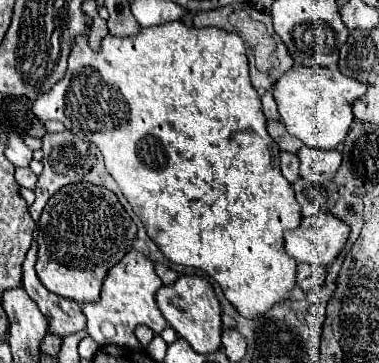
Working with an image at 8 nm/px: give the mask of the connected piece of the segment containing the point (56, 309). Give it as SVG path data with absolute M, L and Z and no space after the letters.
M37 241L31 245L31 249L27 251L27 257L23 261L23 287L27 289L29 297L37 303L39 311L43 311L43 315L49 321L49 333L55 333L59 337L67 337L67 335L75 335L79 331L85 329L85 317L81 307L71 301L71 299L63 299L55 293L51 293L37 277L35 271L35 261L37 261Z

